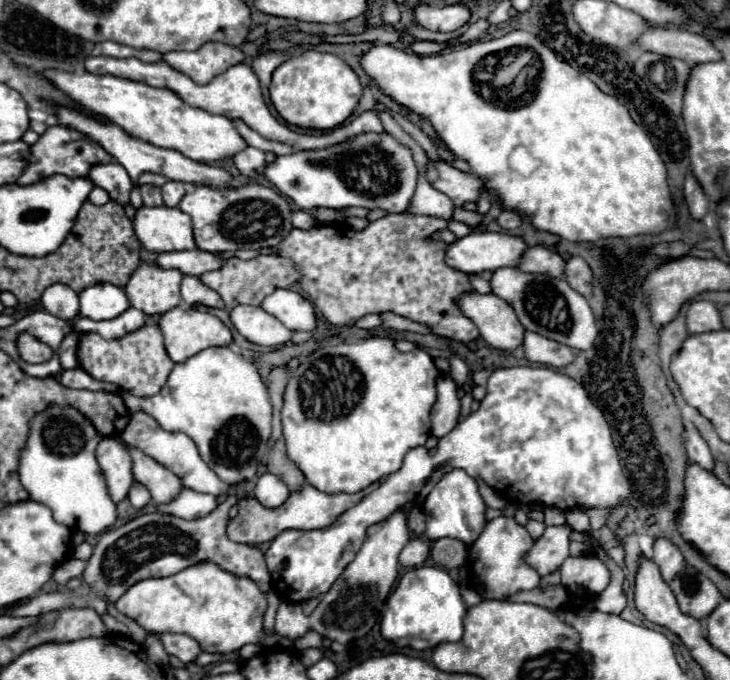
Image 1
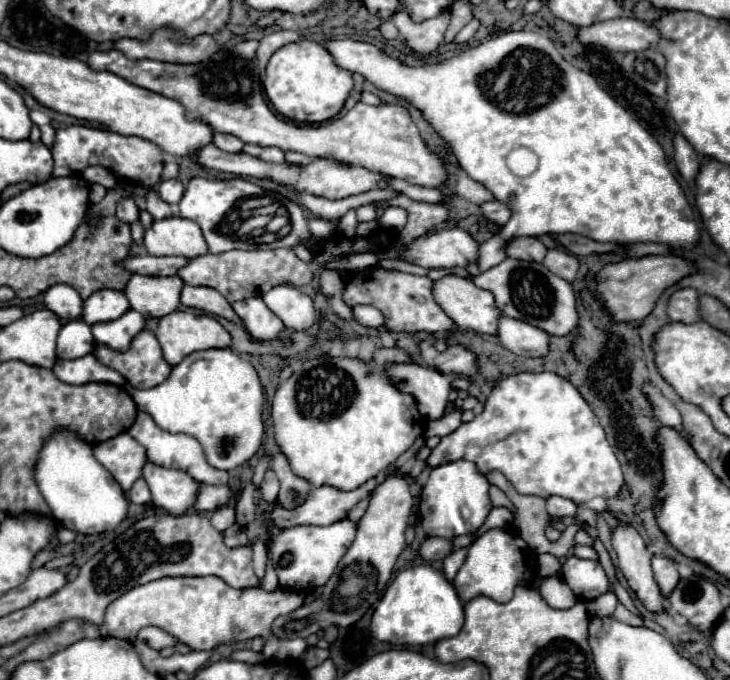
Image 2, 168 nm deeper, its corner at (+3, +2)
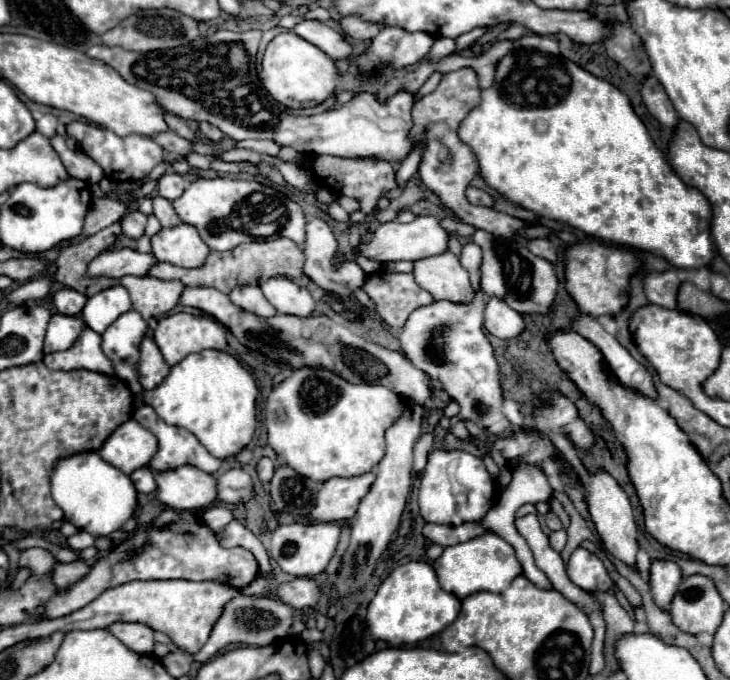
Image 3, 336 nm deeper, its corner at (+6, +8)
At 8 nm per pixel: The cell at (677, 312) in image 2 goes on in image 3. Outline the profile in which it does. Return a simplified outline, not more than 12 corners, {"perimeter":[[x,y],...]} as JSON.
{"perimeter":[[673,269],[645,279],[653,305],[677,309],[681,281]]}

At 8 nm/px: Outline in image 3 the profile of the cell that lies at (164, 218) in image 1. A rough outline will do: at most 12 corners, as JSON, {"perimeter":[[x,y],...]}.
{"perimeter":[[187,223],[151,237],[159,261],[201,267],[209,255]]}

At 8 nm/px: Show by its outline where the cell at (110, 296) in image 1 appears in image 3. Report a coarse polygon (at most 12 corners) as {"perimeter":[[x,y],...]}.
{"perimeter":[[115,285],[87,299],[83,321],[103,333],[131,309],[125,287]]}

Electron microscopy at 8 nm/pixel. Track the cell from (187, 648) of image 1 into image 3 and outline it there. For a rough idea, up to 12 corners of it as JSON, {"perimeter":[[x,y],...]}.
{"perimeter":[[113,623],[109,631],[141,655],[153,653],[153,629]]}

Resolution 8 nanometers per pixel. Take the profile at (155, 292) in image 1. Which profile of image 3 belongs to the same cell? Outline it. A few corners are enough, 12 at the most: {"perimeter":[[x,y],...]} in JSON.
{"perimeter":[[121,279],[133,309],[149,317],[169,313],[181,297],[181,281]]}

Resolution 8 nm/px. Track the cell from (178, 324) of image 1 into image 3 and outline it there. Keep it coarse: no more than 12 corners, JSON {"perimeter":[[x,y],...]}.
{"perimeter":[[165,315],[153,333],[169,365],[203,349],[227,349],[209,315]]}

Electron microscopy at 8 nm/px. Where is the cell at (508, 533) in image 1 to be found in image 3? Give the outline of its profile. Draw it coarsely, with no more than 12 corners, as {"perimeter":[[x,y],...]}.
{"perimeter":[[491,531],[433,563],[459,599],[503,593],[521,575],[513,547]]}

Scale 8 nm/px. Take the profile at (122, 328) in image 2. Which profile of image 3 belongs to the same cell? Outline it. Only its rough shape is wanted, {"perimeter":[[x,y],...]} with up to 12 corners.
{"perimeter":[[141,313],[119,315],[101,333],[101,349],[115,363],[117,377],[135,393],[141,385],[131,367],[147,333]]}

